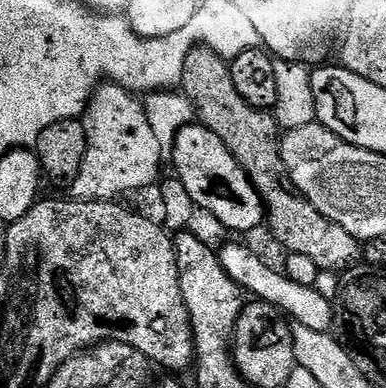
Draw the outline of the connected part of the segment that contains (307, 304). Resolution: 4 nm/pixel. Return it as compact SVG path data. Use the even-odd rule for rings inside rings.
M228 245L218 253L224 270L234 279L237 285L244 290L245 294L251 295L257 301L265 301L279 309L285 317L302 327L310 327L310 331L327 333L334 325L334 305L324 293L311 289L311 284L303 280L293 279L291 276L283 277L275 273L262 258L256 253L251 253L244 245ZM253 293L253 294L252 294Z

